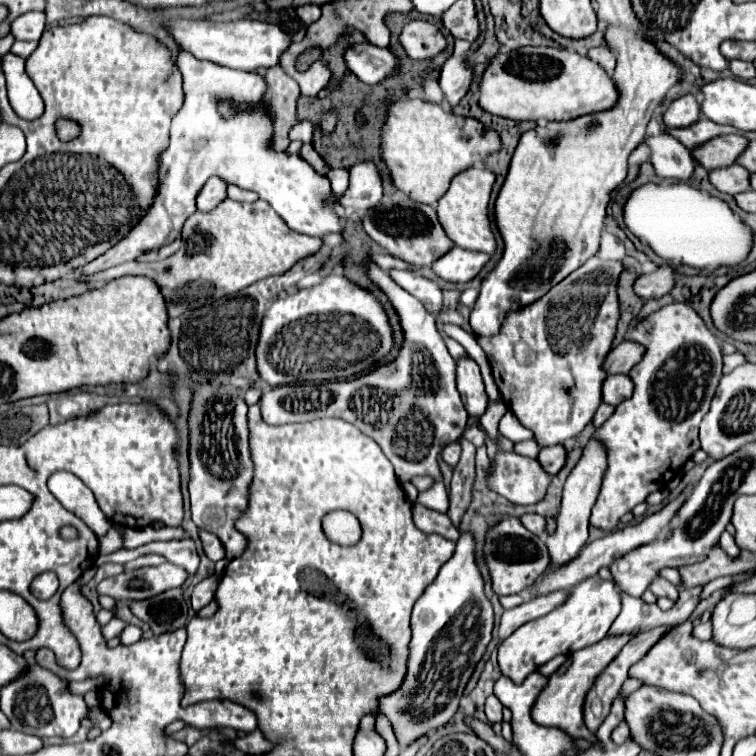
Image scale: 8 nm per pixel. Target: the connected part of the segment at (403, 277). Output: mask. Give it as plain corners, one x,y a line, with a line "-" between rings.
392,270
390,278
396,284
400,284
406,292
416,296
432,316
440,314
440,310
442,310
442,290
436,282
432,282
432,280
428,280
420,274
414,274
414,272
404,272
404,270

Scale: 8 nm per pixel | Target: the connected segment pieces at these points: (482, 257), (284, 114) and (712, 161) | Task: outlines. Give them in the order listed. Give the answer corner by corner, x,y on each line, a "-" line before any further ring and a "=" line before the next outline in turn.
454,246
448,254
438,258
432,264
432,268
442,280
448,280
454,284
464,284
464,282
474,280
480,274
480,270
486,266
488,260
490,260
490,256
484,252
472,252
472,250
=
280,66
256,70
256,74
264,76
268,82
268,96
266,100
276,112
276,130
274,130
274,148
286,150
290,144
290,130
300,120
296,118
296,102
300,98
300,88
296,80
292,80
=
732,134
732,136
718,136
702,144
700,148
692,150
692,154
696,162
702,164
706,170
716,170
716,168
732,166
746,148
748,148
748,140
740,134

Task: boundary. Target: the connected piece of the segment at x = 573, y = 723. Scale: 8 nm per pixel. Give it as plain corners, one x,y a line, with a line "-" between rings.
620,634
620,636
606,636
604,640
582,648
580,652
574,652
572,656
568,656
566,664
562,664
558,668
558,672
554,672
548,678
548,686
542,690
542,694
538,696
534,708
532,708
532,718
538,724
546,724
546,726
558,726
562,730
566,730
570,736
580,738
580,736
588,736
588,742
592,746
598,746
600,740
596,734
592,734
586,724
584,724
584,696
588,694
588,688
592,688
592,684
596,682
596,676
600,676
600,672
620,654
620,648
624,648
624,644
628,644
628,640
632,640
634,634

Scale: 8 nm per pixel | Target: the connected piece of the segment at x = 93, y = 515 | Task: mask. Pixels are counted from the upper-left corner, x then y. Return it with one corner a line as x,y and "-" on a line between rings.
56,472
48,480
48,488
60,500
60,504
84,520
98,538
110,530
110,520
98,508
92,490
80,478
70,472

